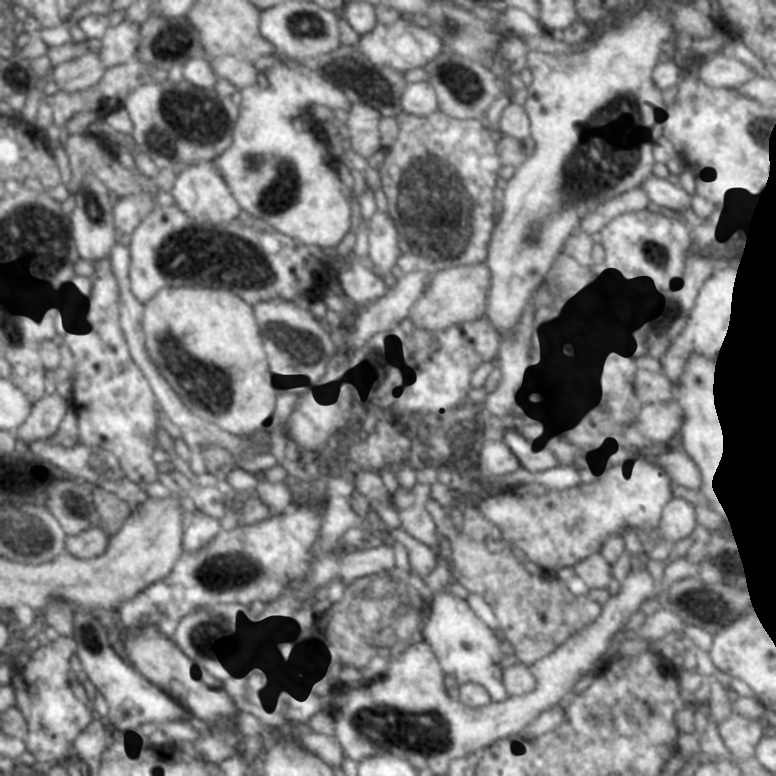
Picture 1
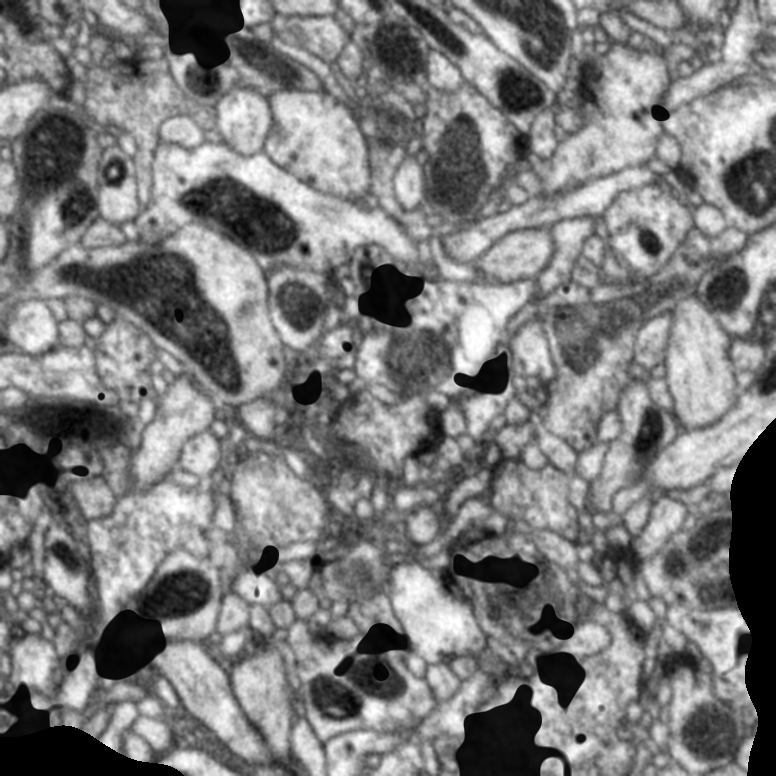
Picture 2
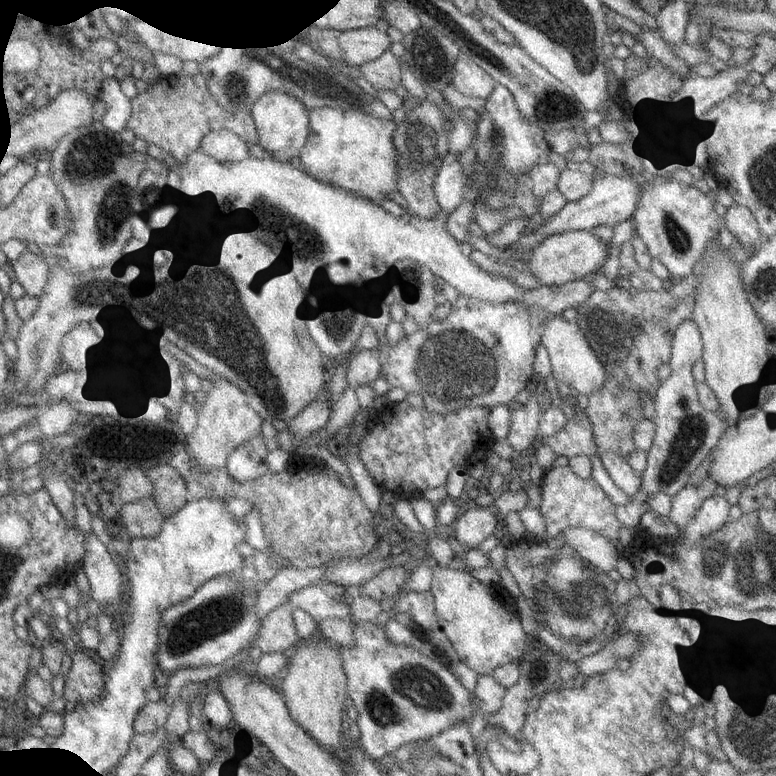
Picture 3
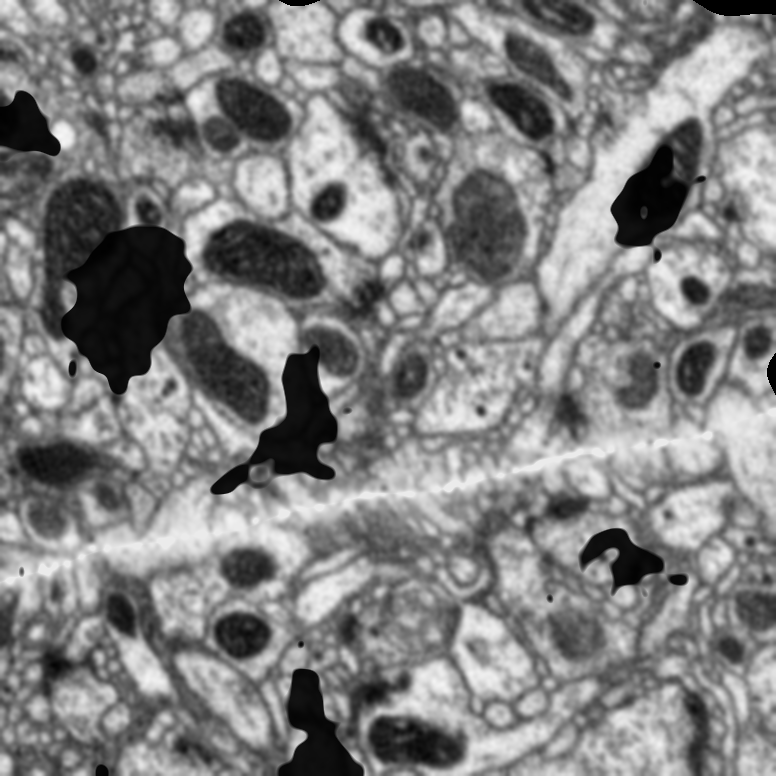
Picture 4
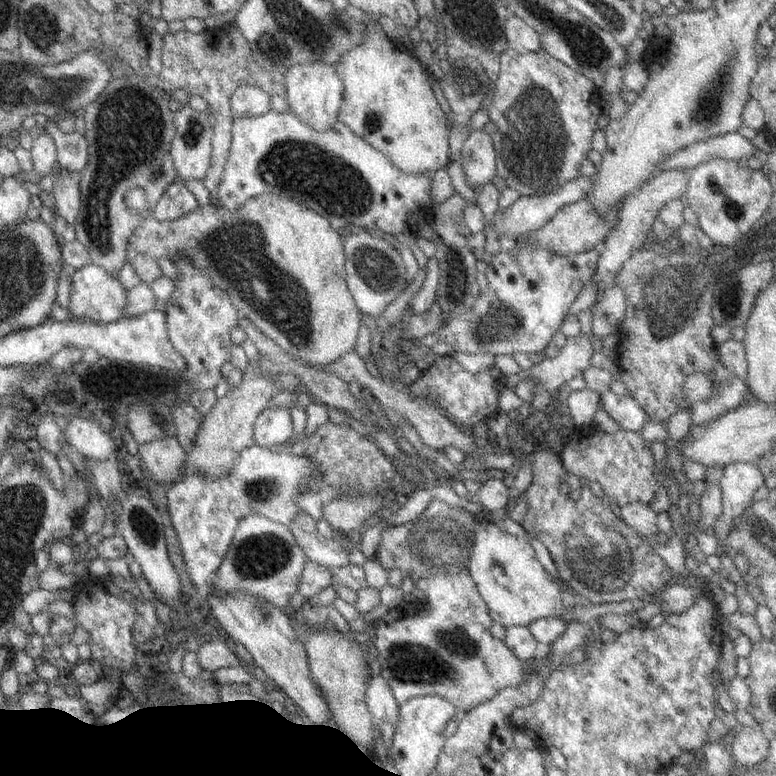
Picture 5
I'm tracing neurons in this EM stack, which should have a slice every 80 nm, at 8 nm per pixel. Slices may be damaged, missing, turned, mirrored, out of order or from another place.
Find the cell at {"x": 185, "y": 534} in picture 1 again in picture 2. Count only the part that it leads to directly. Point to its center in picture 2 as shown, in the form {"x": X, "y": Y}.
{"x": 201, "y": 455}

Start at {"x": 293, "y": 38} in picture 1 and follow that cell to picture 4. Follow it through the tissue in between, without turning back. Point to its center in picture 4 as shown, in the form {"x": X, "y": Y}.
{"x": 377, "y": 41}

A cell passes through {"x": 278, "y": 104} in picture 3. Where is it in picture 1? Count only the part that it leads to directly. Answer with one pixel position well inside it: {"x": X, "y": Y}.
{"x": 200, "y": 192}

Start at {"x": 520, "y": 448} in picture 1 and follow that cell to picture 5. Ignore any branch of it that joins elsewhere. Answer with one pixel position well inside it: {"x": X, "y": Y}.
{"x": 627, "y": 414}

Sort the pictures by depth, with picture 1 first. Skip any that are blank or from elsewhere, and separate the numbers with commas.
1, 4, 5, 2, 3

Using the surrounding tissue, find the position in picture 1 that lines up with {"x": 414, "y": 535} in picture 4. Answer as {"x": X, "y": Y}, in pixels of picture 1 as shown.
{"x": 374, "y": 526}

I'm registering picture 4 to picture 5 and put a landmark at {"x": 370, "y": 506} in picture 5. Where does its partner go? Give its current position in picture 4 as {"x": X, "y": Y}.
{"x": 346, "y": 583}

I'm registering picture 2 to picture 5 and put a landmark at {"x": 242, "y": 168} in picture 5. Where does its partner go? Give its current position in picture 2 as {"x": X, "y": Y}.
{"x": 167, "y": 203}

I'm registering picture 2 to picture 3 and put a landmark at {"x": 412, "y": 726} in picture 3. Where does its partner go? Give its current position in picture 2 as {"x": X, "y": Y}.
{"x": 360, "y": 716}

